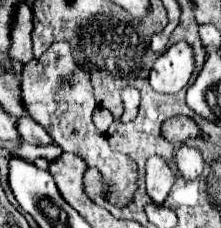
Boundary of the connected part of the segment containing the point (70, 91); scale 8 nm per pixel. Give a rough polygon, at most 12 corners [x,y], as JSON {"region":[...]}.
{"region":[[67,42],[25,64],[27,114],[129,204],[137,166],[95,128],[87,70]]}

